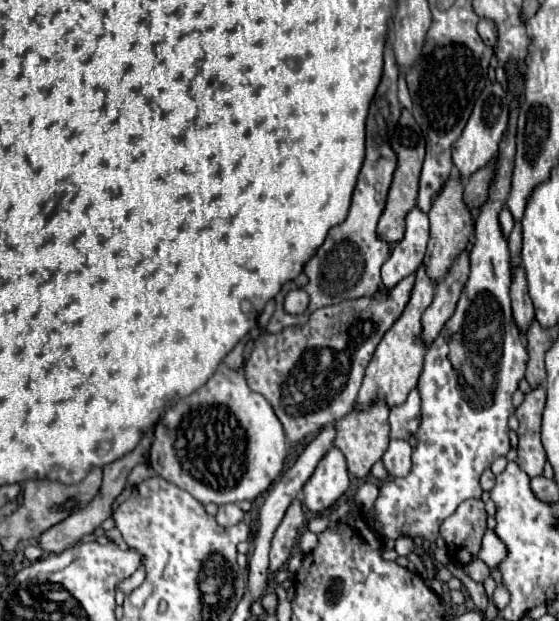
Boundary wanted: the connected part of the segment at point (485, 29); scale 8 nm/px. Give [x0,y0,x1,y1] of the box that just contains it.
[477,19,498,45]

